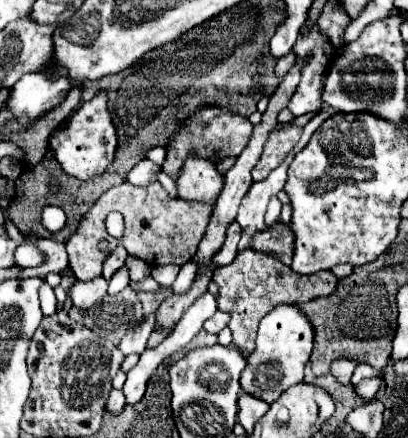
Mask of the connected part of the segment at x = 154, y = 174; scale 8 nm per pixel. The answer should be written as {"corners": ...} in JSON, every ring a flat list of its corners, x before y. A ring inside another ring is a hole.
{"corners":[[143,159,129,171,127,181,133,183,133,185,139,185,139,187,147,187,147,185,157,181,159,171,161,171,161,167,157,163,153,163,149,159]]}

